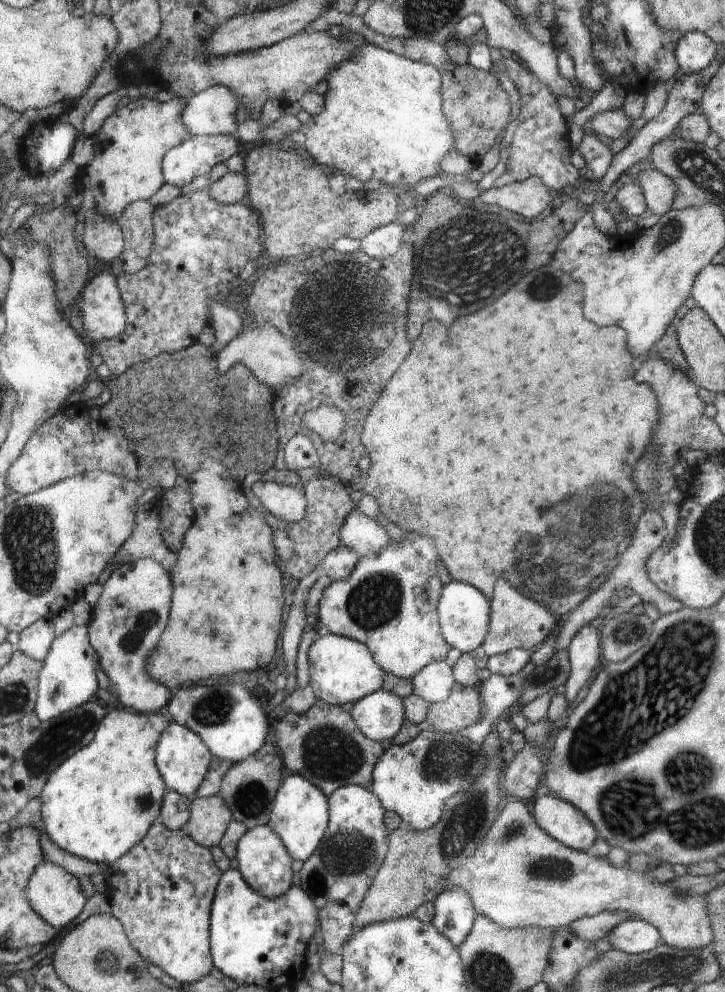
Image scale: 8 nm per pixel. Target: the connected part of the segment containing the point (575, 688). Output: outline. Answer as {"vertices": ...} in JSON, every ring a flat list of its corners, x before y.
{"vertices":[[588,624,574,635,568,648,571,671,565,682,565,696,568,704,574,701,578,692,588,684,594,669,600,662,601,640,596,627]]}

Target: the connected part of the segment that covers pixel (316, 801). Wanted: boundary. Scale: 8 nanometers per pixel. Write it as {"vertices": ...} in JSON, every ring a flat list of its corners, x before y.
{"vertices":[[289,773,280,785,276,794,270,820,267,822,272,830,283,839,284,846,291,857,299,861,307,861,314,850,318,849,323,839,328,822,328,803,324,793,299,774]]}

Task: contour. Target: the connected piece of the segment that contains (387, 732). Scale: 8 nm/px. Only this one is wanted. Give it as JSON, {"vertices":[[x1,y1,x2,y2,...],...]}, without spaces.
{"vertices":[[382,688,356,701,351,715,364,736,375,741,390,740,399,734,406,720,406,707,399,695]]}

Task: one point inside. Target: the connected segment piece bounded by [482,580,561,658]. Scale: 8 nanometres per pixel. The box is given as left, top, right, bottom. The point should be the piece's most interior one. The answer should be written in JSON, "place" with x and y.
{"place":[517,621]}

